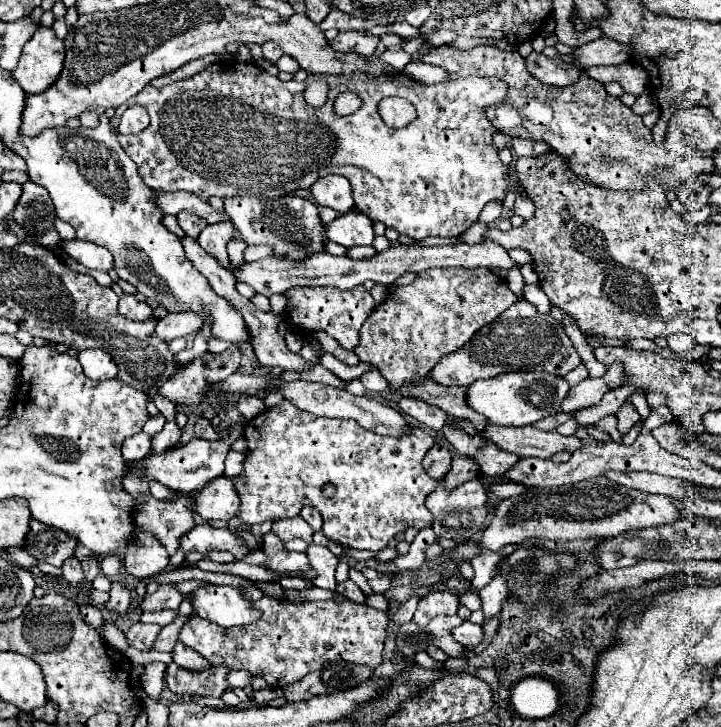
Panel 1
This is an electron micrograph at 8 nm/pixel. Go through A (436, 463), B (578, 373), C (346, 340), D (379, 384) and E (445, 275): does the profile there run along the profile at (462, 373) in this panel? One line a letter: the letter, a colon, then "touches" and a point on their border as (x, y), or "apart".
A: apart
B: touches (573, 369)
C: apart
D: apart
E: touches (470, 339)

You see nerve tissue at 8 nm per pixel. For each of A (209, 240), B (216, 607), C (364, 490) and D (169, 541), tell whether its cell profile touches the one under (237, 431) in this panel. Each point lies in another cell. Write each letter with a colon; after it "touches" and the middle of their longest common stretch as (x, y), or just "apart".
A: apart
B: apart
C: touches (244, 427)
D: touches (182, 492)

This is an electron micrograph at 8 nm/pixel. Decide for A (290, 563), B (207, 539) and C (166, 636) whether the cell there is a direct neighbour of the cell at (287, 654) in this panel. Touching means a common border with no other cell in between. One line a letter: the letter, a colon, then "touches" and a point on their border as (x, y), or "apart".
A: apart
B: apart
C: touches (182, 627)

